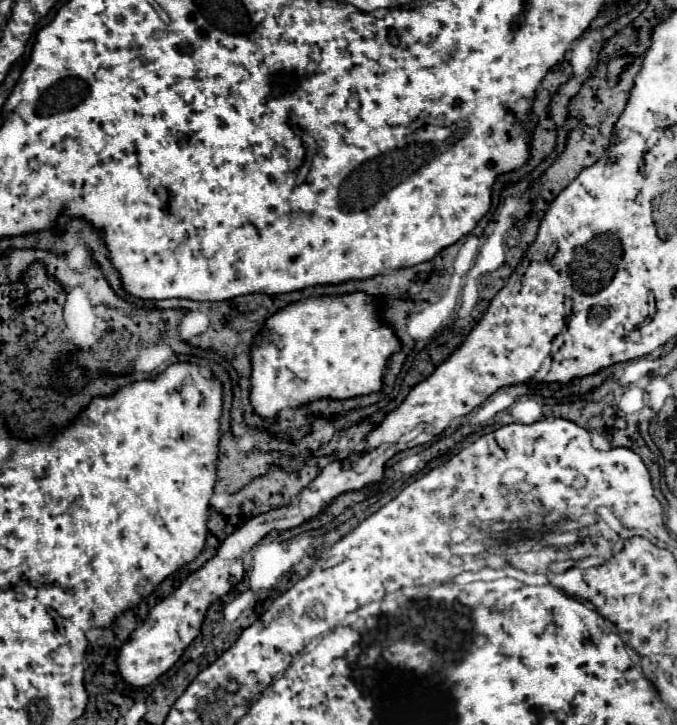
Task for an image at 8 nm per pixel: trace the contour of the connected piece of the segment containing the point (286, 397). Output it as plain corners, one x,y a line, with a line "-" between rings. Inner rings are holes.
325,296
325,298
305,298
293,302
273,314
265,322
259,338
255,338
251,350
251,404
255,412
263,418
275,418
285,408
295,408
311,400
321,398
351,398
359,394
371,394
381,390
383,372
393,352
401,348
397,336
385,328
379,320
373,320
361,304
361,296

